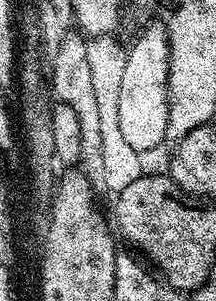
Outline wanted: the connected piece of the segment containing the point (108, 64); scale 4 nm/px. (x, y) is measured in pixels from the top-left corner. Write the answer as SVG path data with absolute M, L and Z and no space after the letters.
M95 36L88 41L89 68L93 72L93 93L97 100L97 117L101 120L101 144L103 145L103 174L108 178L107 186L111 192L118 192L121 188L129 188L133 180L137 180L145 173L145 166L141 159L140 151L134 150L121 136L121 124L117 120L117 100L121 97L121 76L125 72L125 60L128 49L121 46L113 36Z

